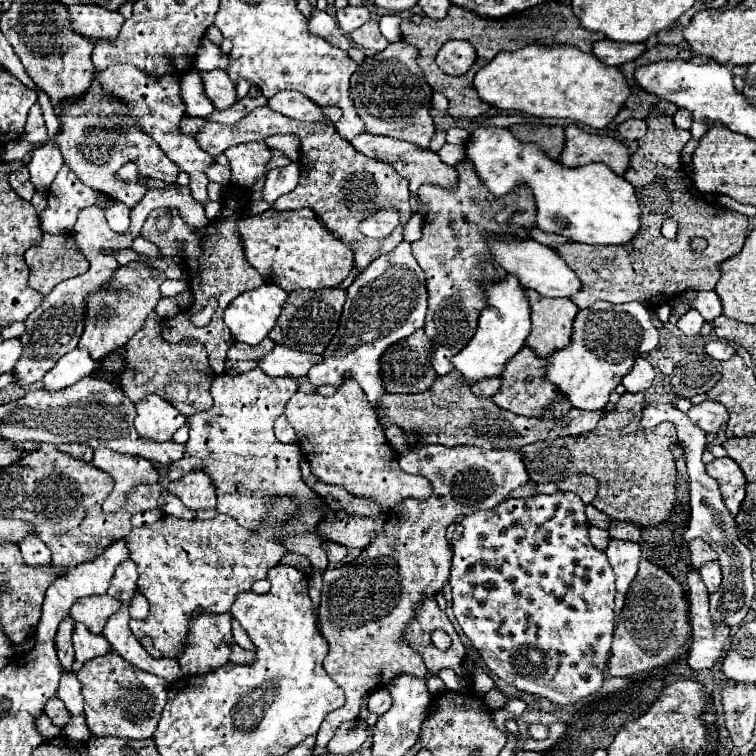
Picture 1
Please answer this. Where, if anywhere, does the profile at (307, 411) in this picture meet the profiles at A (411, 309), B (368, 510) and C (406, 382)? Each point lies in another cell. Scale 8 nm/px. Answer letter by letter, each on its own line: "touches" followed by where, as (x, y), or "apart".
A: touches (364, 394)
B: touches (341, 486)
C: apart

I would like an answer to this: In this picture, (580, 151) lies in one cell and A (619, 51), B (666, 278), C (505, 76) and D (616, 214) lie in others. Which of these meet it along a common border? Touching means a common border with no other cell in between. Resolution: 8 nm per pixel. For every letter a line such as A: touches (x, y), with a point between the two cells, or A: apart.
A: apart
B: touches (628, 165)
C: touches (588, 128)
D: touches (591, 162)

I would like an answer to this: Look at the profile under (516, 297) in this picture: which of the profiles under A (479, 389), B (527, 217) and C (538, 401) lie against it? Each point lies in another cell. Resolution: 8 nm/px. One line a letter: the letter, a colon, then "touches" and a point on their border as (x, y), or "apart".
A: touches (484, 379)
B: touches (478, 318)
C: touches (508, 361)

